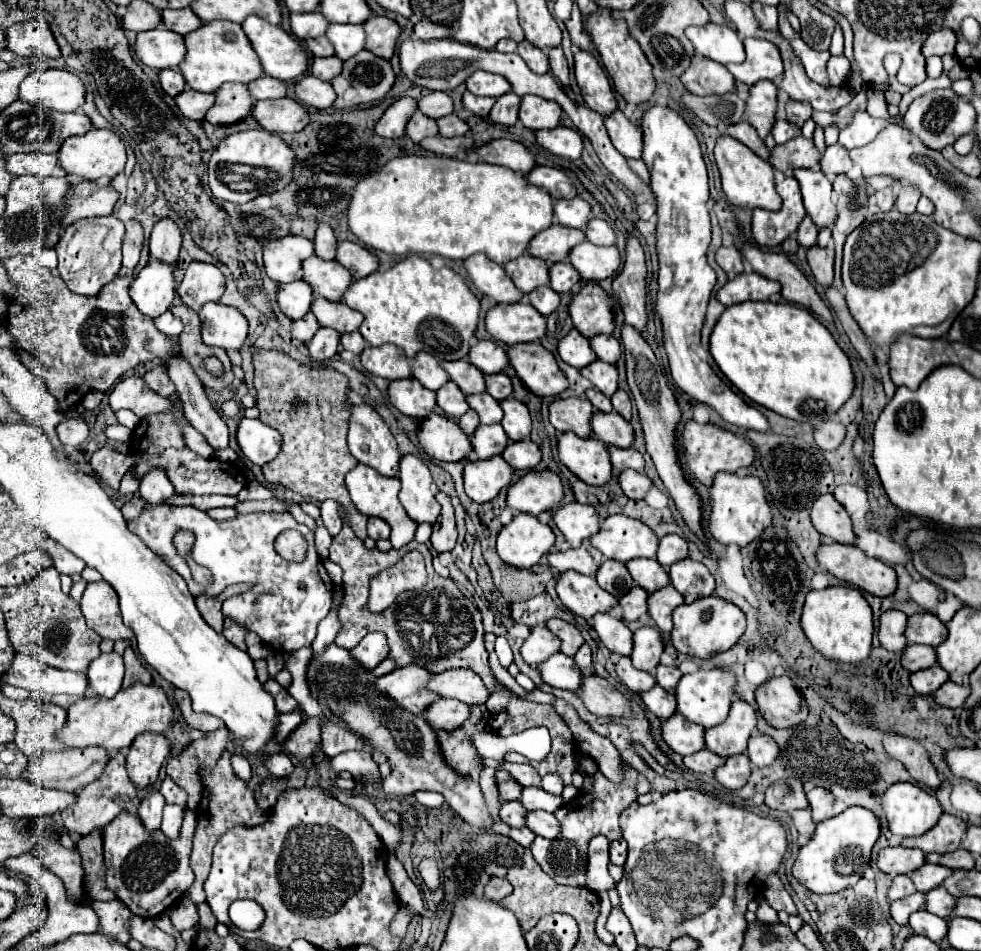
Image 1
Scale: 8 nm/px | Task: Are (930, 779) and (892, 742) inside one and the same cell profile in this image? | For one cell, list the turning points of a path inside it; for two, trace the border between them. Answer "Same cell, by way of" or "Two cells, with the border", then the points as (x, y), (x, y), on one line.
Same cell, by way of (912, 762)

